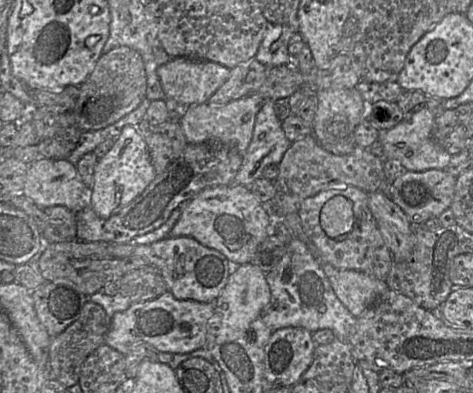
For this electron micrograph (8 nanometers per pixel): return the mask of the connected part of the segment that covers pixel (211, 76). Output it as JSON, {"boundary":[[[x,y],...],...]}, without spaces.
{"boundary":[[[172,58],[157,69],[169,105],[207,102],[230,76],[228,67],[207,60]]]}

